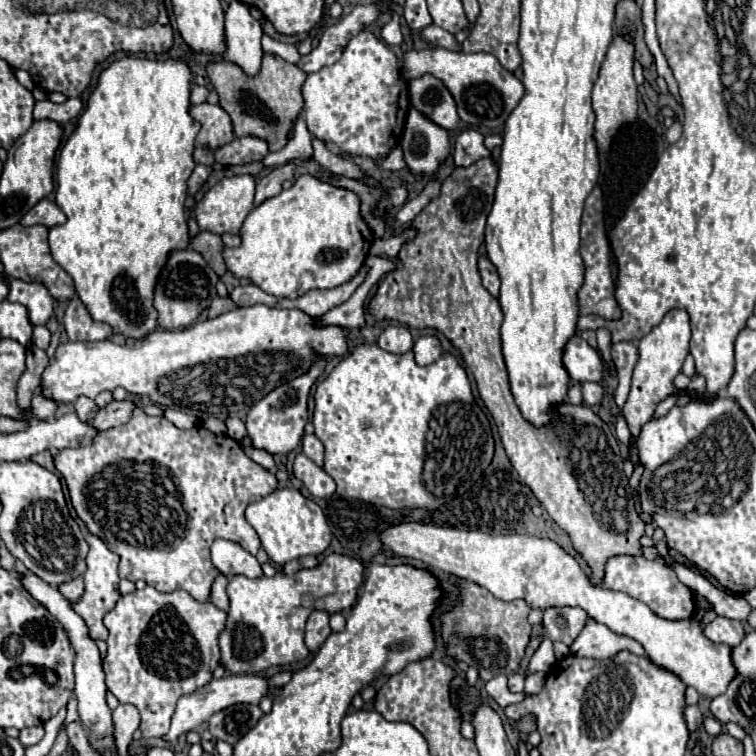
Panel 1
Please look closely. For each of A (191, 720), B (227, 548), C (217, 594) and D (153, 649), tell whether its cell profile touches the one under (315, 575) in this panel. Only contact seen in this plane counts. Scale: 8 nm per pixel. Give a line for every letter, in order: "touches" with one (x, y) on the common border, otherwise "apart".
A: touches (248, 673)
B: touches (245, 576)
C: touches (228, 596)
D: touches (219, 636)

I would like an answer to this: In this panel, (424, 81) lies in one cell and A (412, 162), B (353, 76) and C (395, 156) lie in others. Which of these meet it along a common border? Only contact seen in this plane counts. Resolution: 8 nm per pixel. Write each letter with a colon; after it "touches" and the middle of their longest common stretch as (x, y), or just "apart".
A: touches (430, 118)
B: touches (408, 92)
C: apart

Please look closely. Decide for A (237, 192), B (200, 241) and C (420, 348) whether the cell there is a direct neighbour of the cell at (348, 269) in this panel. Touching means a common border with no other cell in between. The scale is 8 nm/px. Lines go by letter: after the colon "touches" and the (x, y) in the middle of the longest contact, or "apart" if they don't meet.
A: touches (245, 218)
B: touches (224, 259)
C: apart

